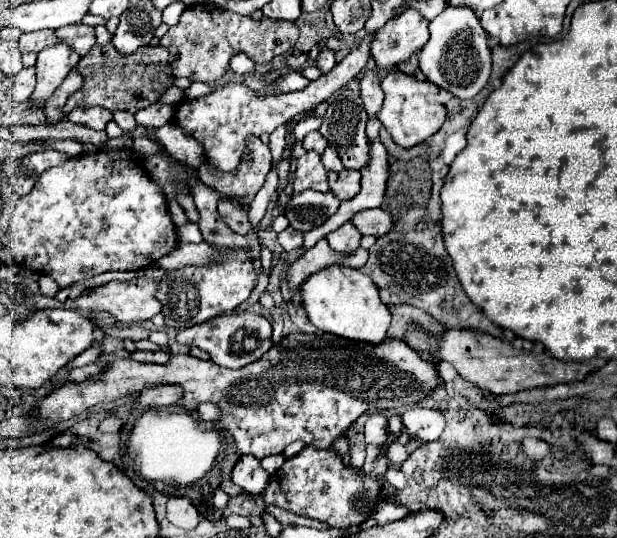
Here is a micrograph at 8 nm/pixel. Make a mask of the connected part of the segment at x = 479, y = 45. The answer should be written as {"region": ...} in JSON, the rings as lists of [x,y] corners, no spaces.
{"region":[[[446,7],[430,21],[430,41],[420,51],[420,69],[430,83],[450,91],[460,99],[472,99],[490,77],[490,49],[486,31],[480,27],[472,9]]]}

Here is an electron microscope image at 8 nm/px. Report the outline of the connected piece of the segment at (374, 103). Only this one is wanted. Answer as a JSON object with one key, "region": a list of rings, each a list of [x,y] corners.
{"region":[[[370,69],[364,73],[364,77],[360,81],[360,95],[362,95],[364,109],[366,109],[368,117],[376,117],[378,109],[382,107],[382,89],[380,89],[376,69]]]}

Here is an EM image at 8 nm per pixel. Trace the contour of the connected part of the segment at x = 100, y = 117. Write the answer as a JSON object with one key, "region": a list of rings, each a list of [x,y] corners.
{"region":[[[88,107],[88,109],[74,109],[74,113],[68,115],[72,123],[86,125],[90,129],[104,129],[106,123],[112,119],[112,113],[104,107]]]}

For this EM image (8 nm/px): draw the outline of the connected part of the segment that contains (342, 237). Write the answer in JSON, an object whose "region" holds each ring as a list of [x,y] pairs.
{"region":[[[346,221],[342,227],[338,227],[334,233],[328,233],[328,243],[334,251],[356,251],[360,247],[360,231],[352,225],[352,221]]]}

